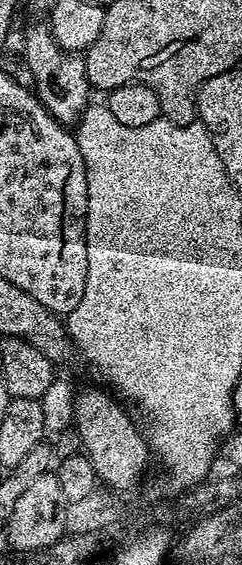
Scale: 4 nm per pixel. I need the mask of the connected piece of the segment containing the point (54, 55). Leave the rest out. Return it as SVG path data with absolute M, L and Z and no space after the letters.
M50 26L31 27L27 31L27 48L23 51L23 59L31 70L31 79L35 96L43 102L43 107L64 125L78 124L83 111L89 105L87 94L92 94L93 88L87 80L87 60L82 54L66 51L57 45L51 35Z

